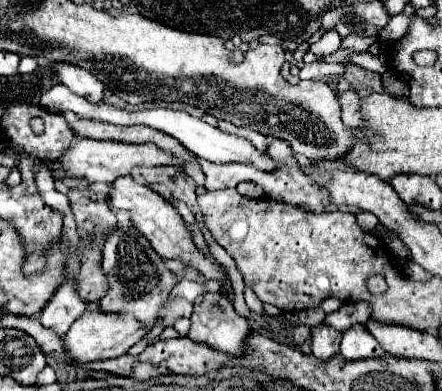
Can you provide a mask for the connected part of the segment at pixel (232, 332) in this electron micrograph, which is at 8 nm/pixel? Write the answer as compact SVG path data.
M203 293L195 299L193 309L193 321L191 321L191 341L203 343L215 351L227 353L231 357L243 357L247 349L247 339L251 337L253 329L245 317L239 317L231 299L227 299L223 293Z

